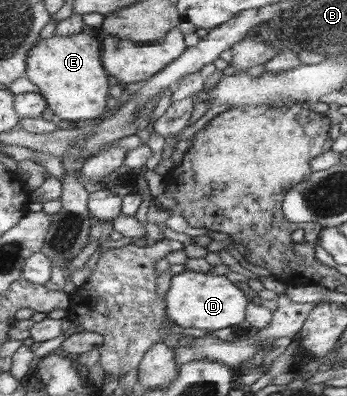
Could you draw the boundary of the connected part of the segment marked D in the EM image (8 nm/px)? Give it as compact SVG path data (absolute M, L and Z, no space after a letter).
M185 269L183 272L174 275L171 279L170 289L166 292L165 301L167 302L168 316L184 328L200 328L208 332L222 330L226 327L239 325L247 320L247 306L249 305L248 296L244 290L240 290L232 280L228 280L225 275L198 272Z

